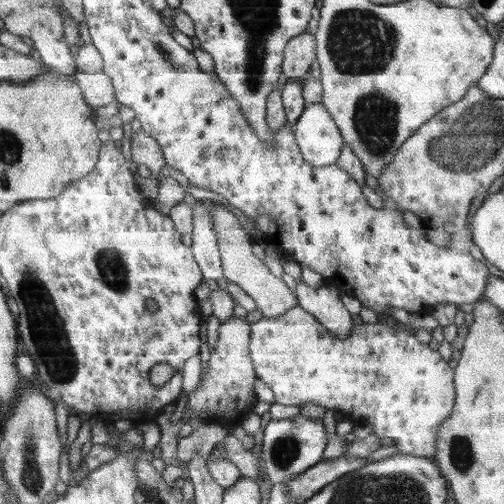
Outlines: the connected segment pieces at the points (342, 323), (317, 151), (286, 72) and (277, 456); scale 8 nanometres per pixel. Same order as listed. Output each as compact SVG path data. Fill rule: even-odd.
M296 280L292 290L296 304L306 310L332 337L344 339L353 326L349 312L339 300L339 290L334 286L324 285L317 289Z
M320 102L305 104L292 129L294 141L305 162L315 168L325 168L334 164L344 142Z
M303 32L290 38L283 48L281 74L287 79L304 79L309 74L309 65L315 61L315 41L310 33Z
M302 415L284 420L270 419L263 428L263 436L261 436L261 473L267 476L267 480L272 484L287 482L322 460L322 452L327 440L321 420L313 420Z

